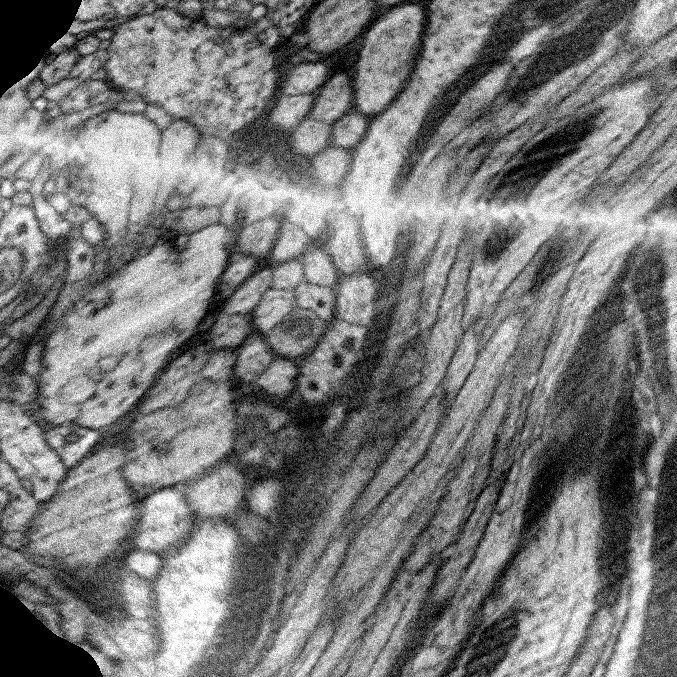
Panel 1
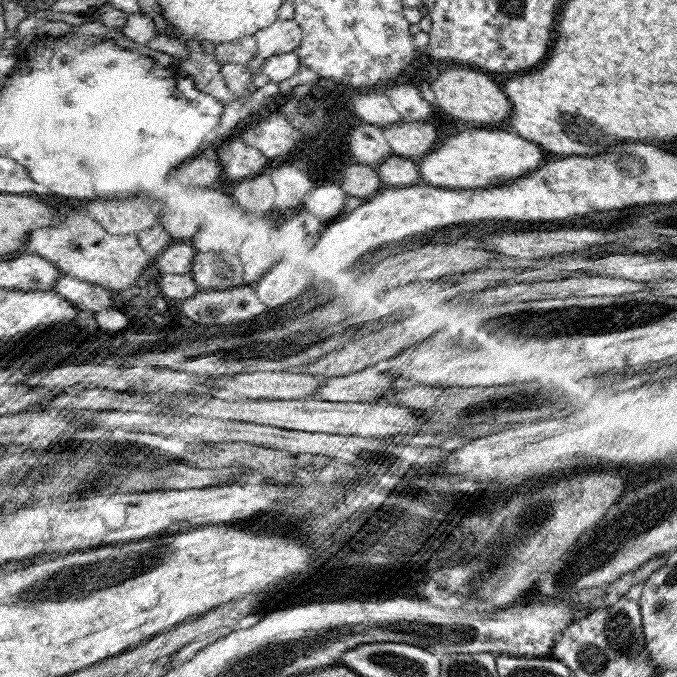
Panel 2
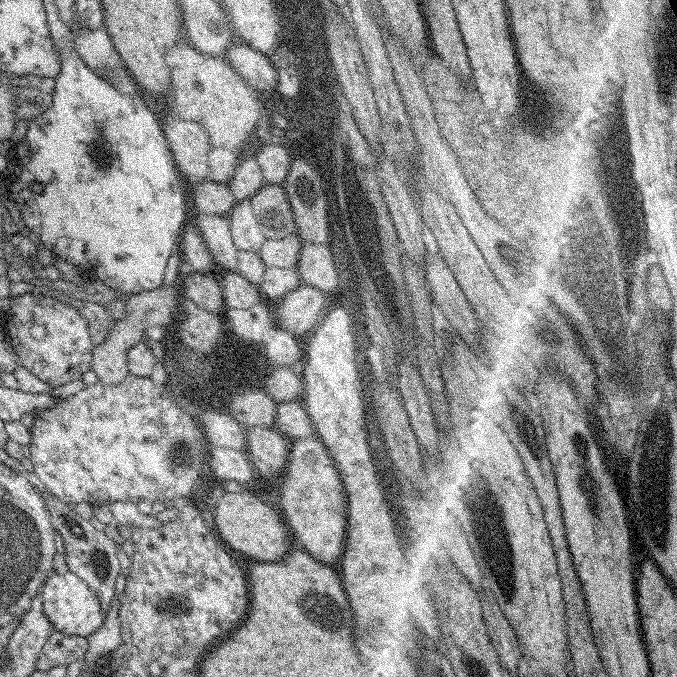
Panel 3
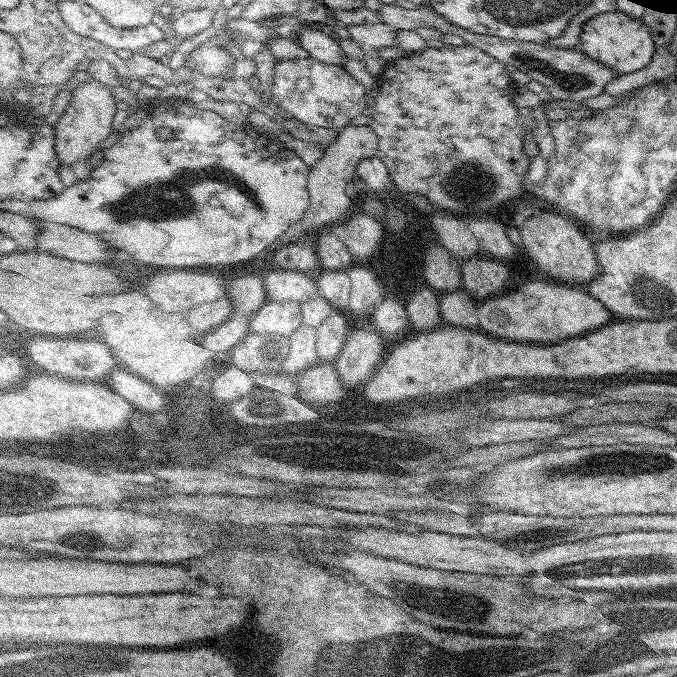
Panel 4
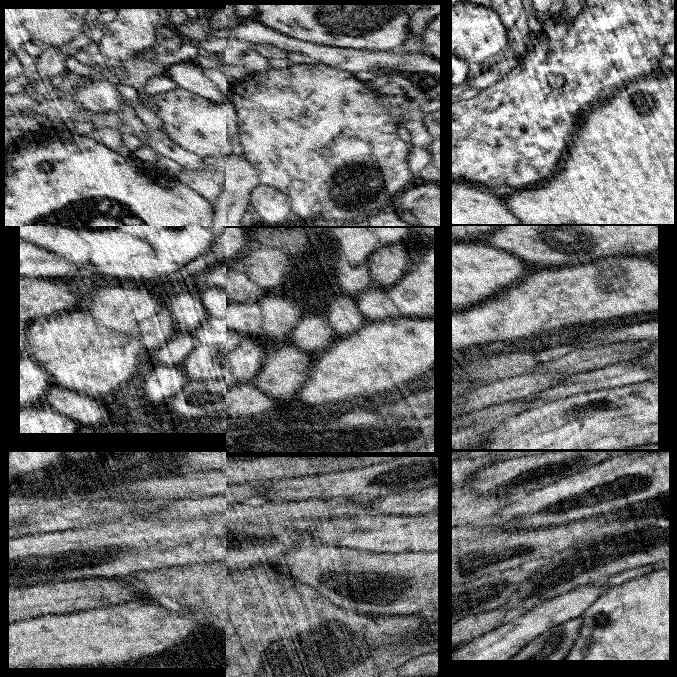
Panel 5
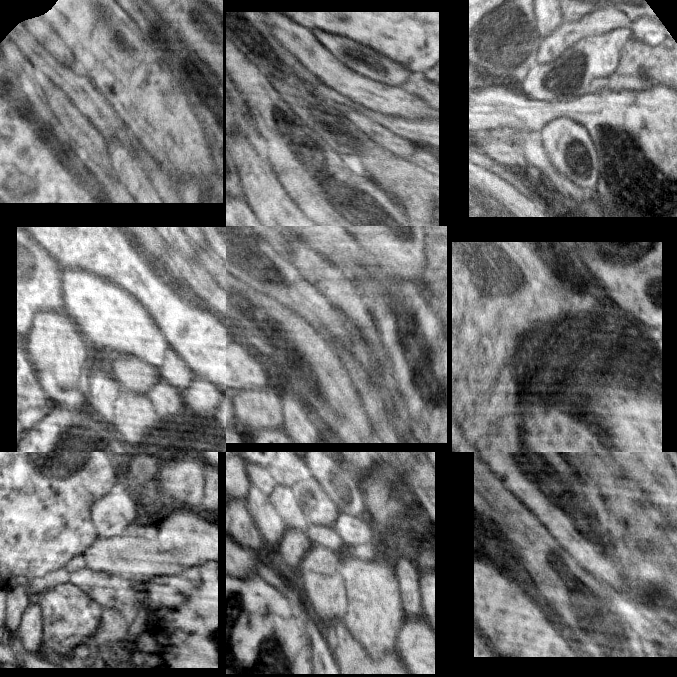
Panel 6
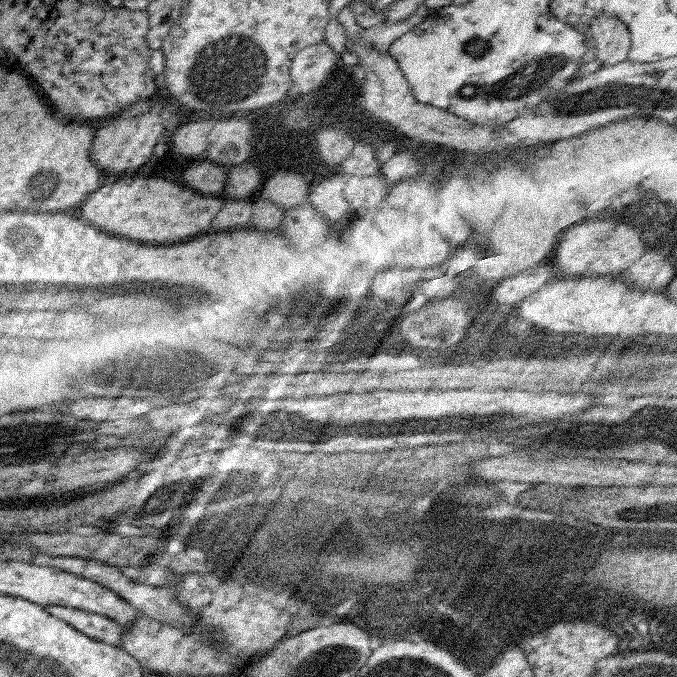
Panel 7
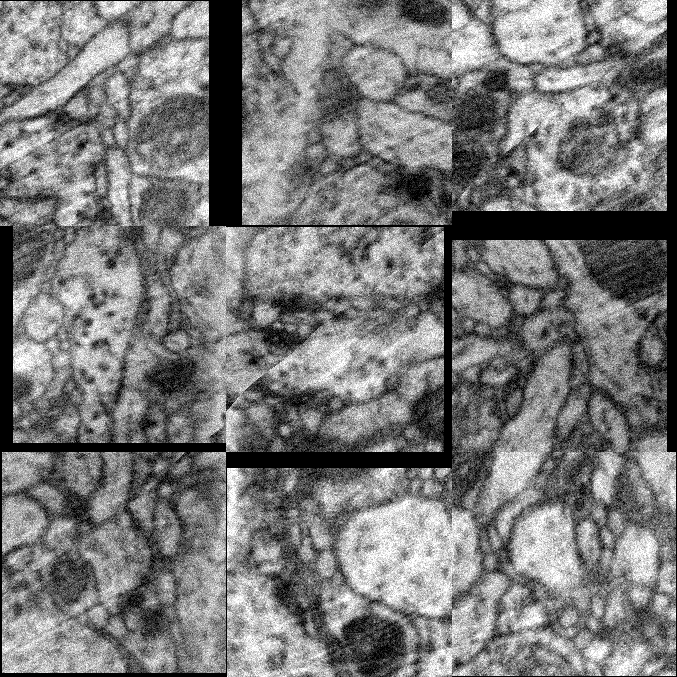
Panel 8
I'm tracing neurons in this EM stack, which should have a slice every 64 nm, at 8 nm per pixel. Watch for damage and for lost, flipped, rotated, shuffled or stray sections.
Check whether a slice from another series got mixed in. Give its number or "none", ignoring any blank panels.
8

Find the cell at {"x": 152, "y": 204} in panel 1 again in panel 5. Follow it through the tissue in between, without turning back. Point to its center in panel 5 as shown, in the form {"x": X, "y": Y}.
{"x": 200, "y": 126}

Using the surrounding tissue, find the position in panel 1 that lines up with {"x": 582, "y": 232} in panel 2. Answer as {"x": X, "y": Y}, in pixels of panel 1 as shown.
{"x": 509, "y": 56}

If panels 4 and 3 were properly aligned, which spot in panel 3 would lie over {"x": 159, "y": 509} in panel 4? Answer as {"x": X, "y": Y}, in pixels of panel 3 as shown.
{"x": 376, "y": 48}

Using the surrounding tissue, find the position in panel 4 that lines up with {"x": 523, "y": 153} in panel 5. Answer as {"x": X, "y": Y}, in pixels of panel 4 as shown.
{"x": 628, "y": 200}

